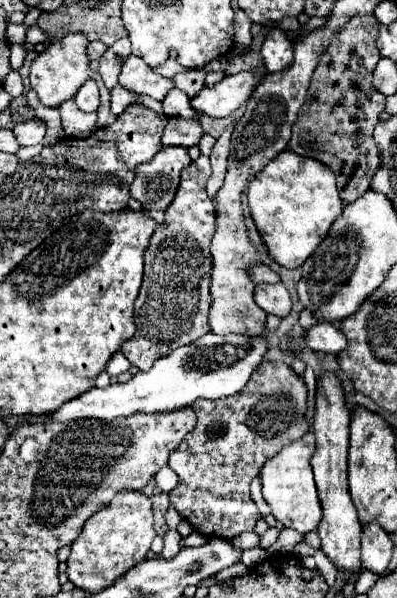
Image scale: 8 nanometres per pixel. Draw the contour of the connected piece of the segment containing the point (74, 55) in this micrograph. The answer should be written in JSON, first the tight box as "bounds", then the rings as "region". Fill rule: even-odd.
{"bounds":[31,35,117,129],"region":[[[65,35],[59,41],[53,41],[47,45],[47,49],[31,63],[31,89],[37,93],[39,101],[45,107],[57,107],[67,99],[73,99],[77,89],[87,81],[87,79],[96,80],[100,89],[100,107],[98,109],[98,120],[96,127],[98,129],[110,126],[117,118],[110,110],[110,91],[105,87],[98,71],[89,69],[89,59],[85,55],[89,39],[85,35]]]}

